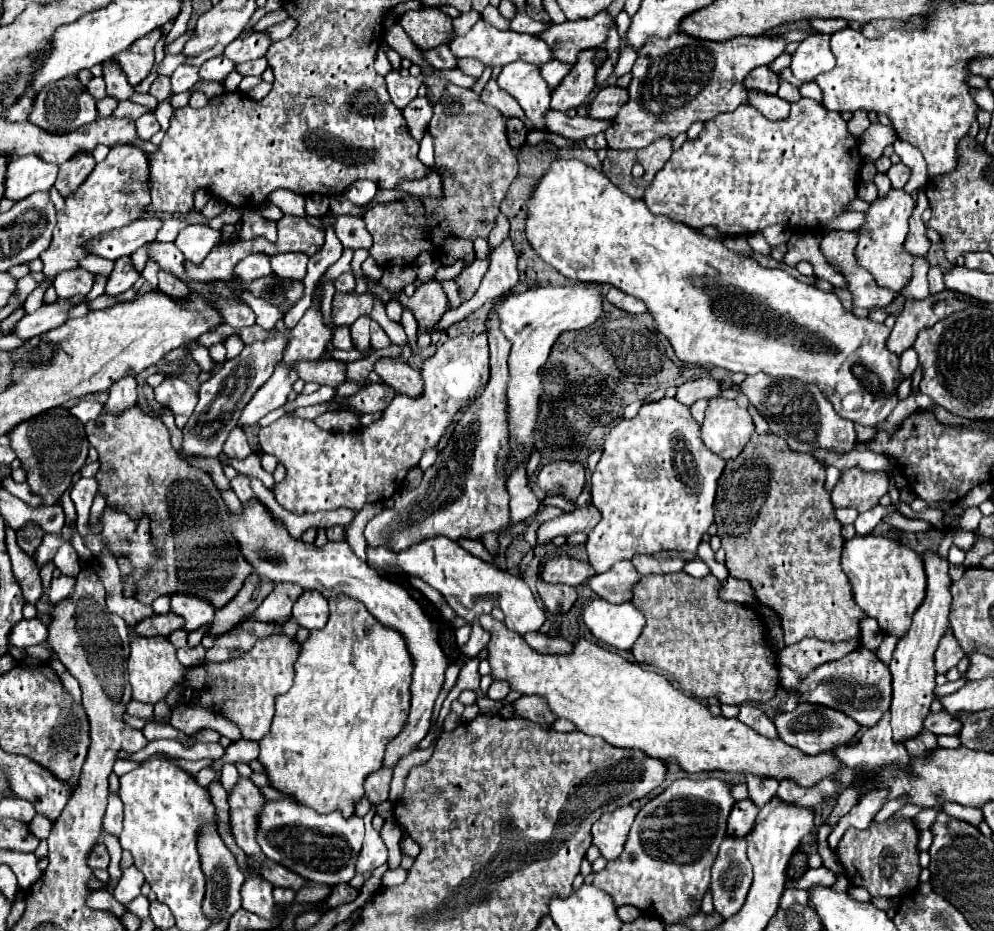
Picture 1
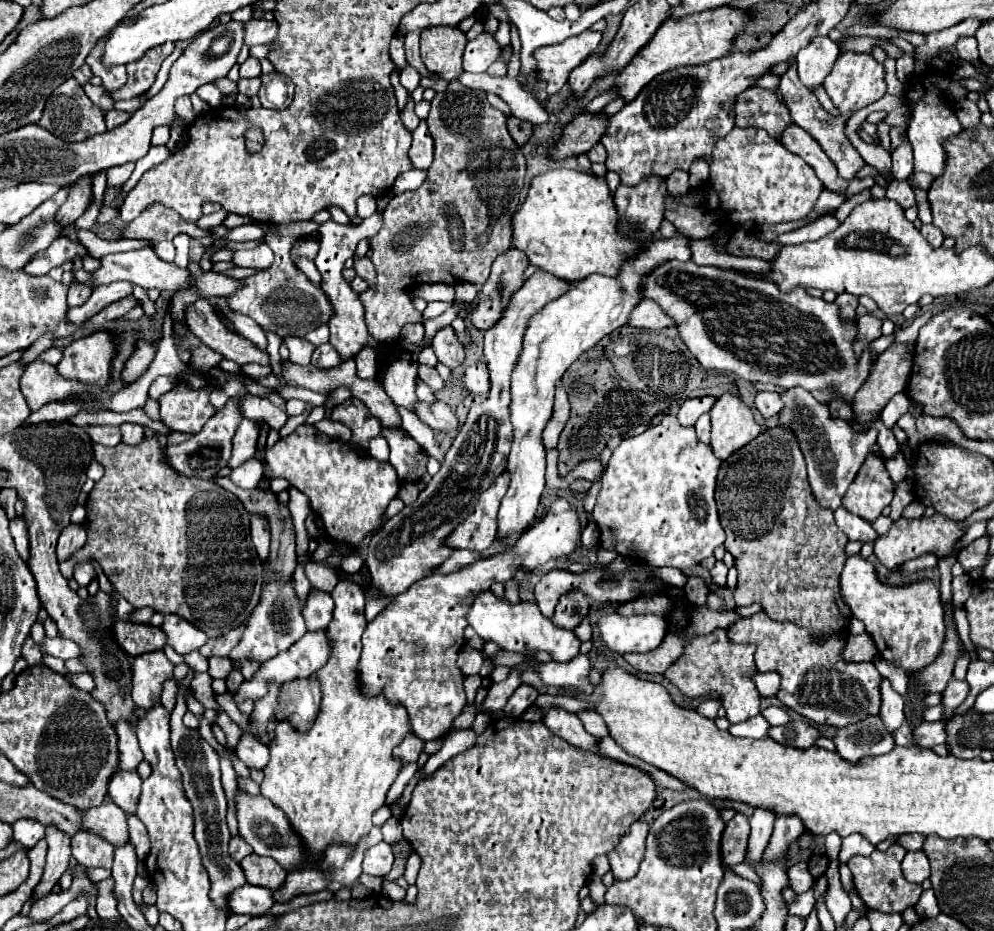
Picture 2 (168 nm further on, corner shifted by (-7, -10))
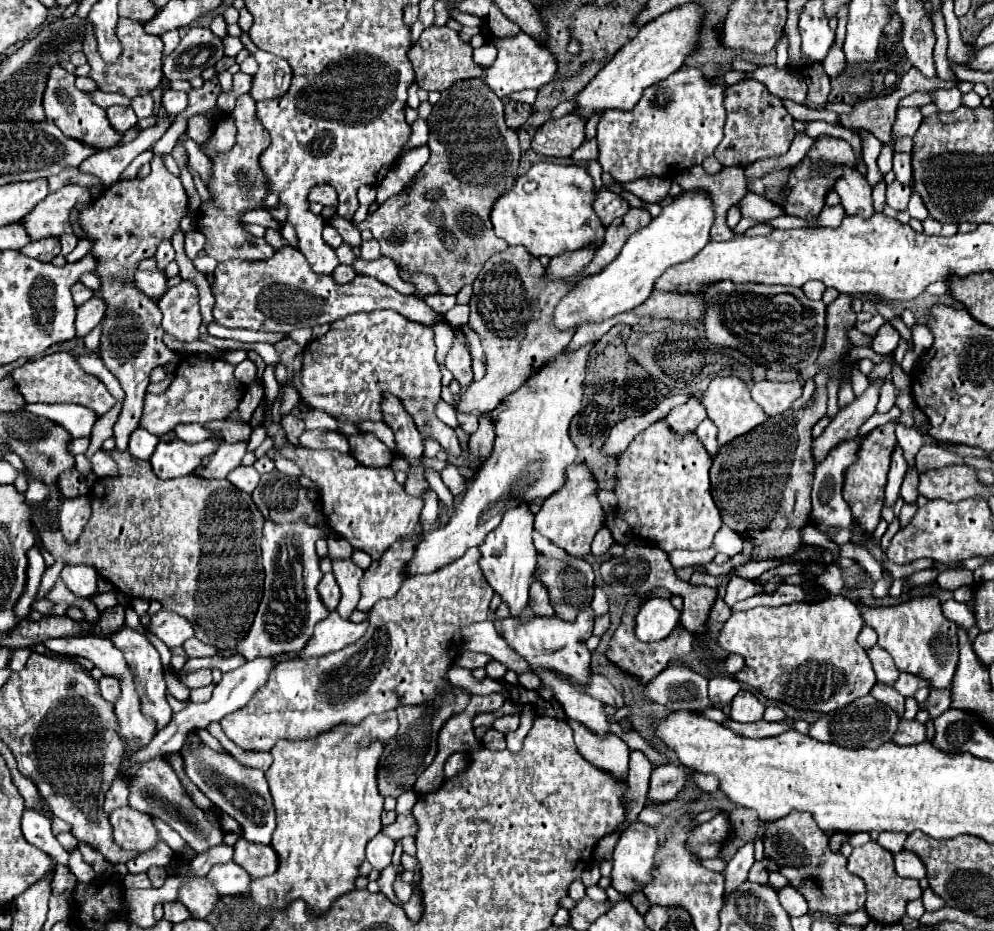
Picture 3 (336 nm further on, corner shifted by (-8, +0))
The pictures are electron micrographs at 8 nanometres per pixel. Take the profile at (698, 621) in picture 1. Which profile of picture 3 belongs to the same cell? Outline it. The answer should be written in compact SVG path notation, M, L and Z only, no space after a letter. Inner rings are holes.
M740 691L734 699L732 699L732 713L730 717L734 721L740 723L750 723L750 721L758 721L764 715L764 705L758 701L756 695L752 695L750 691Z

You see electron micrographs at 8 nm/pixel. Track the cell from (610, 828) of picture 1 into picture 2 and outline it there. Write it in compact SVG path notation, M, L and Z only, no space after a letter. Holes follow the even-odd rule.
M635 821L631 831L621 839L619 847L609 853L611 873L619 881L633 879L639 871L639 863L645 857L645 839L647 839L649 825L645 821Z

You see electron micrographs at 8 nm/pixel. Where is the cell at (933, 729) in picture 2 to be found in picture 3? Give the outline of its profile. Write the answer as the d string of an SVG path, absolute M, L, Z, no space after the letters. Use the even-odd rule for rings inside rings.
M912 719L912 721L900 721L898 725L898 731L894 735L894 743L898 745L916 745L916 743L922 743L926 739L926 725Z

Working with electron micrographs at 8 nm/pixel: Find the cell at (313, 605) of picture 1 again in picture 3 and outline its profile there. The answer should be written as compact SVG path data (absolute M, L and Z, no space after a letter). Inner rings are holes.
M326 573L322 579L320 579L320 585L318 585L318 593L320 593L320 599L324 601L326 609L328 611L334 611L338 601L340 601L340 589L336 585L336 579L332 573Z

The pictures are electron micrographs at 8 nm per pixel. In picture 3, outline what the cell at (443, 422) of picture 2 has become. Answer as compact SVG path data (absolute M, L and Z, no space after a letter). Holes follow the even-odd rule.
M456 413L460 429L466 433L474 433L478 427L478 417L474 413Z

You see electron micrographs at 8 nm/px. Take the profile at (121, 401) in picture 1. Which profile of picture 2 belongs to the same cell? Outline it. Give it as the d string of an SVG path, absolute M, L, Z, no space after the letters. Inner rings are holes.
M125 423L125 425L121 425L121 433L123 433L123 443L127 443L127 445L139 445L143 441L143 427L141 425Z

